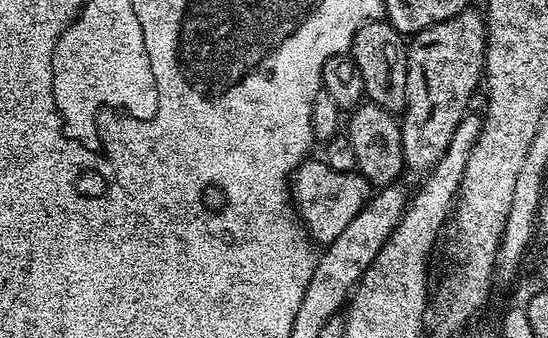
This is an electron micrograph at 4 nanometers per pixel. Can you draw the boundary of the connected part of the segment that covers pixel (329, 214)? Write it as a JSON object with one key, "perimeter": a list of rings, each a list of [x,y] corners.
{"perimeter":[[[309,158],[296,169],[290,181],[290,196],[294,201],[294,207],[304,225],[308,229],[308,235],[317,245],[327,246],[338,238],[338,234],[349,226],[354,218],[370,197],[370,185],[368,179],[353,170],[351,172],[339,172],[331,169],[320,158]]]}

